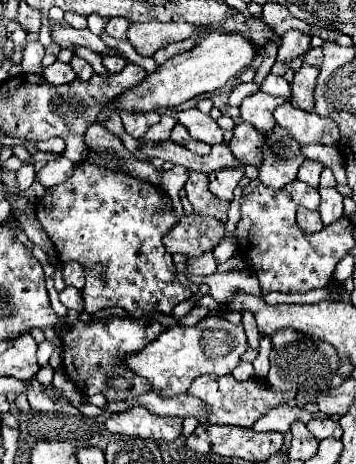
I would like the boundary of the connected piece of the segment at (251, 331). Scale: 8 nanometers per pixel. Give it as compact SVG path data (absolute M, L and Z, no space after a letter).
M244 311L242 313L242 325L246 329L246 337L248 337L248 343L250 347L258 347L258 327L256 327L256 321L254 321L254 315L250 311Z

